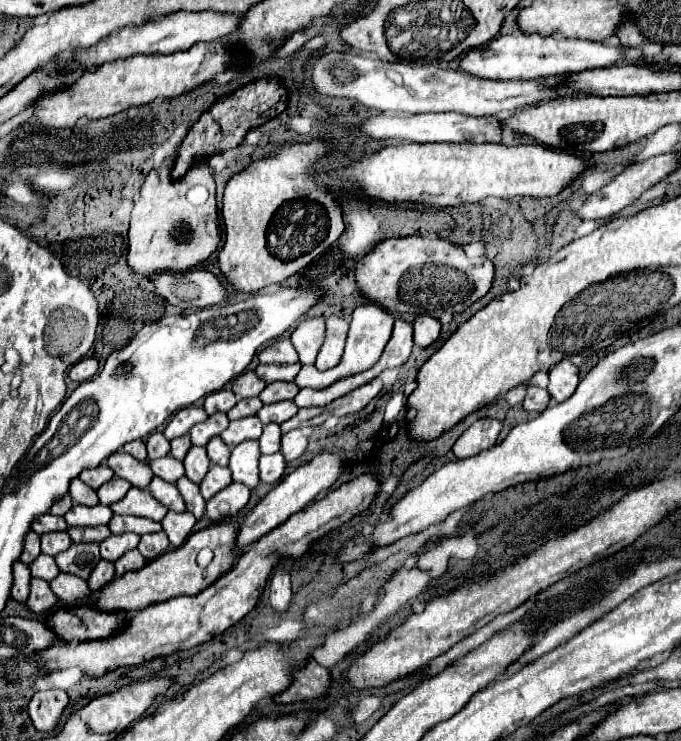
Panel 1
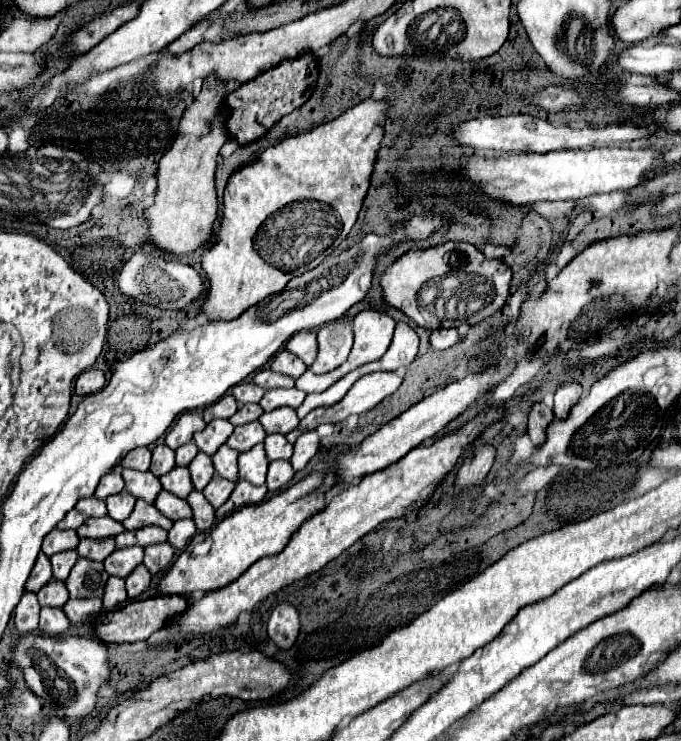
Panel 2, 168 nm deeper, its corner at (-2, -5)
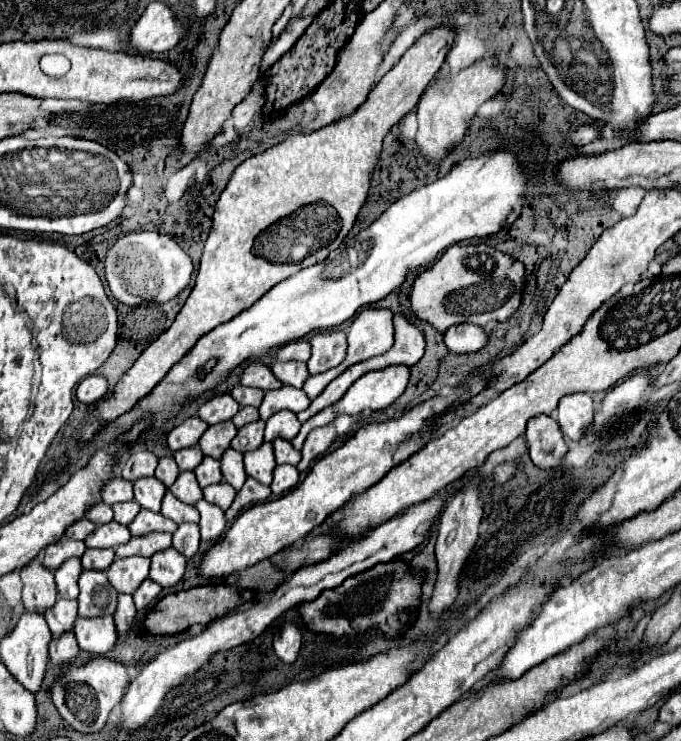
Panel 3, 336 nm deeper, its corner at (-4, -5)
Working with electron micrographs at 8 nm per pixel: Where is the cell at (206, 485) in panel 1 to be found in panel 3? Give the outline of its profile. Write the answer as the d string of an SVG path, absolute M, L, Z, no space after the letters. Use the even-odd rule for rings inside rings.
M221 481L221 483L215 483L215 485L205 487L205 489L203 489L203 495L205 495L205 501L209 501L209 503L221 507L223 511L227 511L227 509L231 507L237 491L235 491L229 483Z

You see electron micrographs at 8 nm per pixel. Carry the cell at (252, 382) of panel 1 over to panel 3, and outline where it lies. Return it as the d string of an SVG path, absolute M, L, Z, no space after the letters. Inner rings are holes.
M237 385L231 389L231 397L241 405L253 405L253 407L259 407L261 401L263 401L263 391L261 389L255 389L255 387L243 387L243 385Z

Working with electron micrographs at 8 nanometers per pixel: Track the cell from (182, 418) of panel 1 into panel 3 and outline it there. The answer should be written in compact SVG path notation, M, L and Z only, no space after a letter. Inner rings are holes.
M189 417L187 421L183 421L181 425L177 425L169 435L167 435L167 443L171 447L171 451L179 451L183 447L191 447L197 445L197 441L201 439L201 435L205 433L209 425L205 421L201 421L199 417Z

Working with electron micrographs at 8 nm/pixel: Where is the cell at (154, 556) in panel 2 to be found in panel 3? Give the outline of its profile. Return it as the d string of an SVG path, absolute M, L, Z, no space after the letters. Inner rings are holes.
M173 547L159 551L151 557L151 579L155 583L159 583L161 587L173 587L181 581L183 573L185 573L185 565L187 559L177 553Z

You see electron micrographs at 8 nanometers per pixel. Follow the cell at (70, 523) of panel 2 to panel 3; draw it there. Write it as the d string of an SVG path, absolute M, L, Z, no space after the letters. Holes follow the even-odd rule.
M81 519L77 521L75 525L71 525L67 531L65 531L65 537L69 539L87 539L91 533L95 531L95 523L91 523L89 519Z

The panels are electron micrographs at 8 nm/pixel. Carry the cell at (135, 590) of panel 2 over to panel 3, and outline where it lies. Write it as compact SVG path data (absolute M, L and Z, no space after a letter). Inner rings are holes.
M145 579L143 585L141 585L141 587L135 591L135 595L133 595L137 609L139 609L139 611L147 611L147 609L155 603L155 599L159 597L159 593L161 593L161 587L155 585L155 581Z

